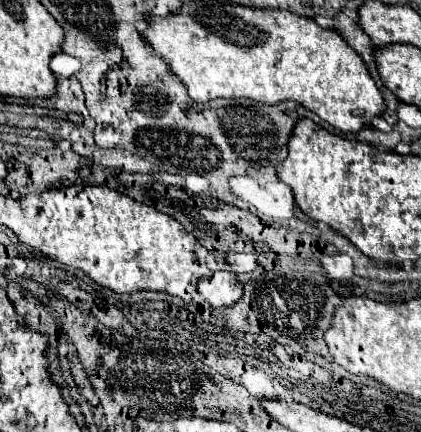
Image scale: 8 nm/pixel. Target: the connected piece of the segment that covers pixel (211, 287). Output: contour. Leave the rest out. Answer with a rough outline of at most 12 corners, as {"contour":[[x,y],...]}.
{"contour":[[231,271],[201,279],[197,291],[213,305],[233,305],[243,285]]}

